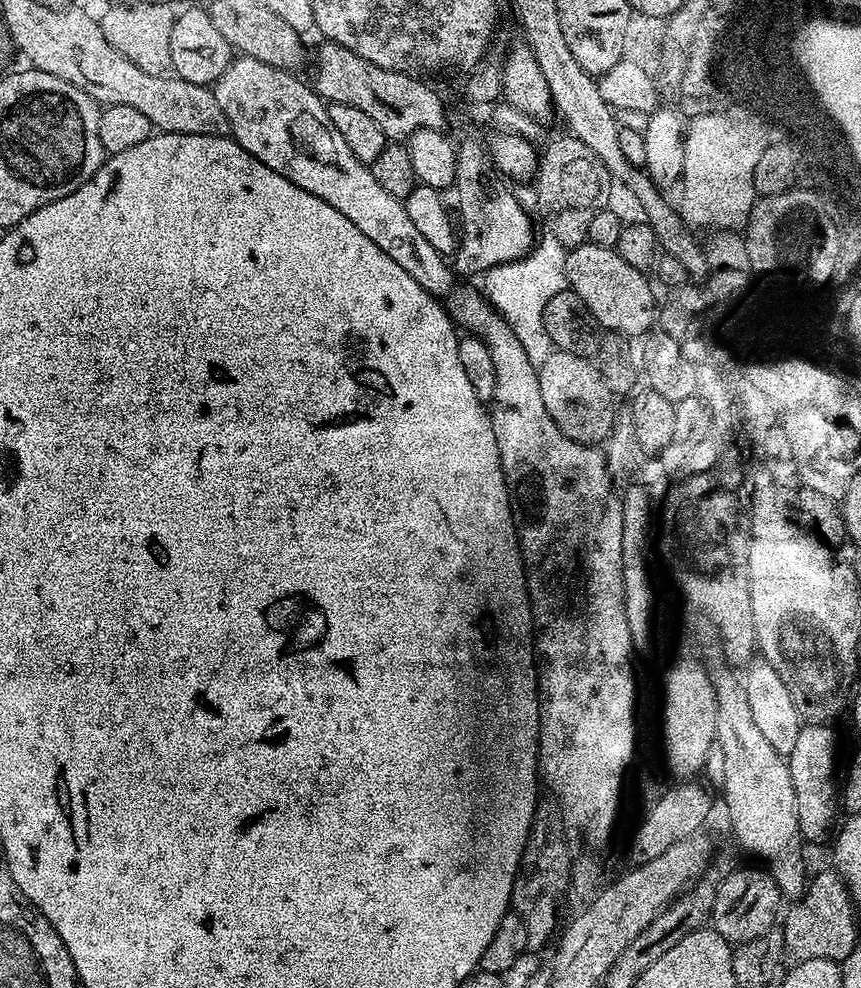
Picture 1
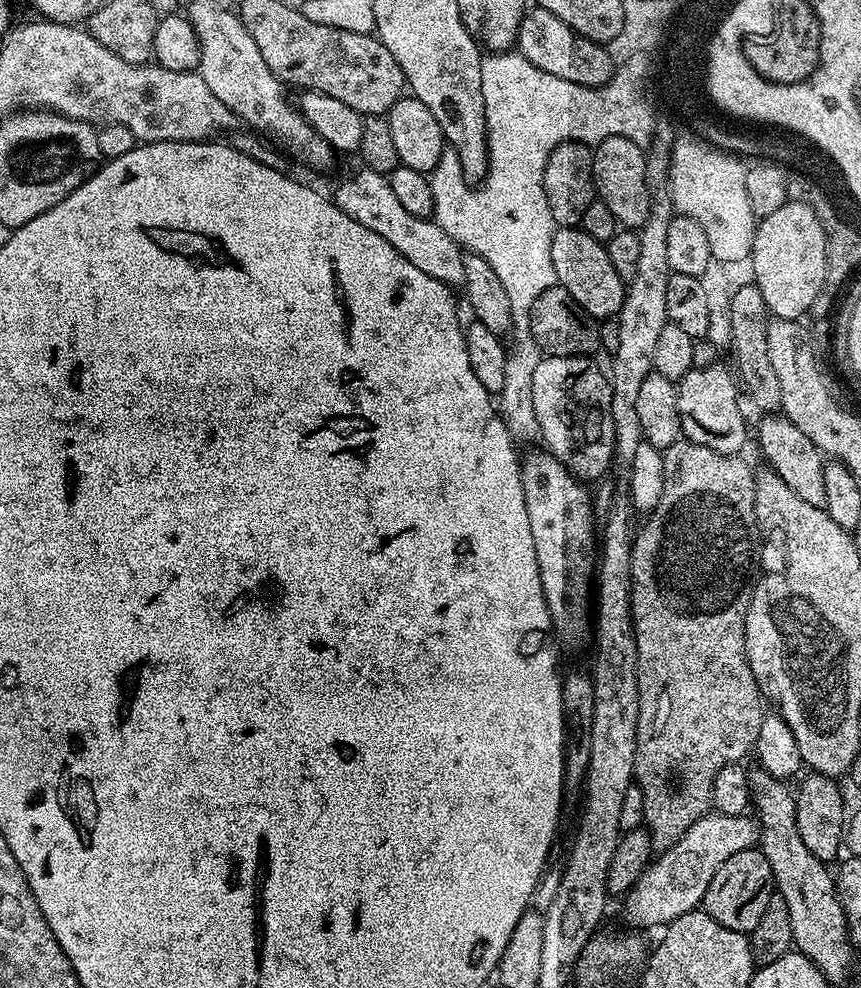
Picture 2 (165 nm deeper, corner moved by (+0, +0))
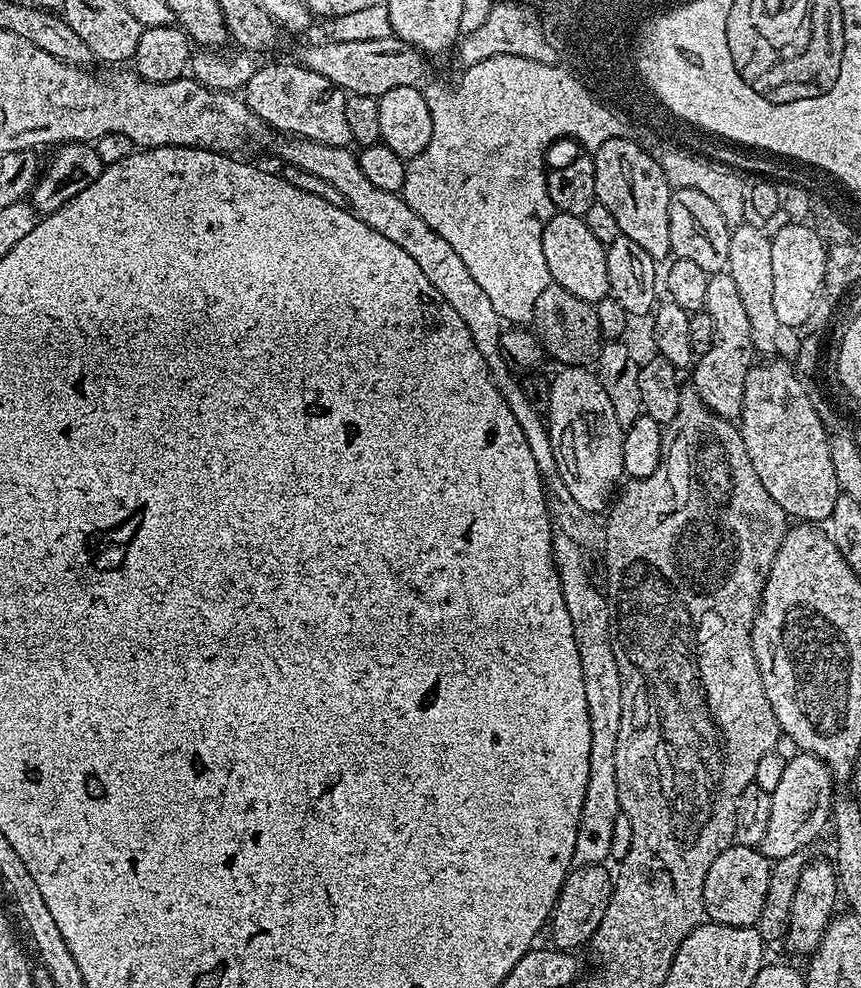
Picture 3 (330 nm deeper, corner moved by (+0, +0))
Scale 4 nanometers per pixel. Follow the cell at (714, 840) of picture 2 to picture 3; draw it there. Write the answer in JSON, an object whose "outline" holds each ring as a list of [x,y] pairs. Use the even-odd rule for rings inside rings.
{"outline":[[[797,751],[793,760],[789,759],[782,770],[782,779],[778,786],[774,786],[770,802],[769,830],[765,838],[759,844],[759,849],[768,857],[769,861],[775,862],[786,858],[795,852],[804,852],[807,844],[812,844],[820,836],[820,831],[829,827],[832,818],[832,801],[834,799],[834,781],[830,770],[814,754]]]}

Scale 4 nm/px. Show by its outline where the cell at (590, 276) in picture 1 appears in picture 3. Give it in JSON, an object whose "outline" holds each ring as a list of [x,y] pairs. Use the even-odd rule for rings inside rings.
{"outline":[[[556,212],[542,230],[542,254],[546,254],[546,266],[552,275],[552,283],[570,290],[577,298],[596,305],[603,296],[609,295],[606,274],[606,246],[590,234],[584,217]]]}

